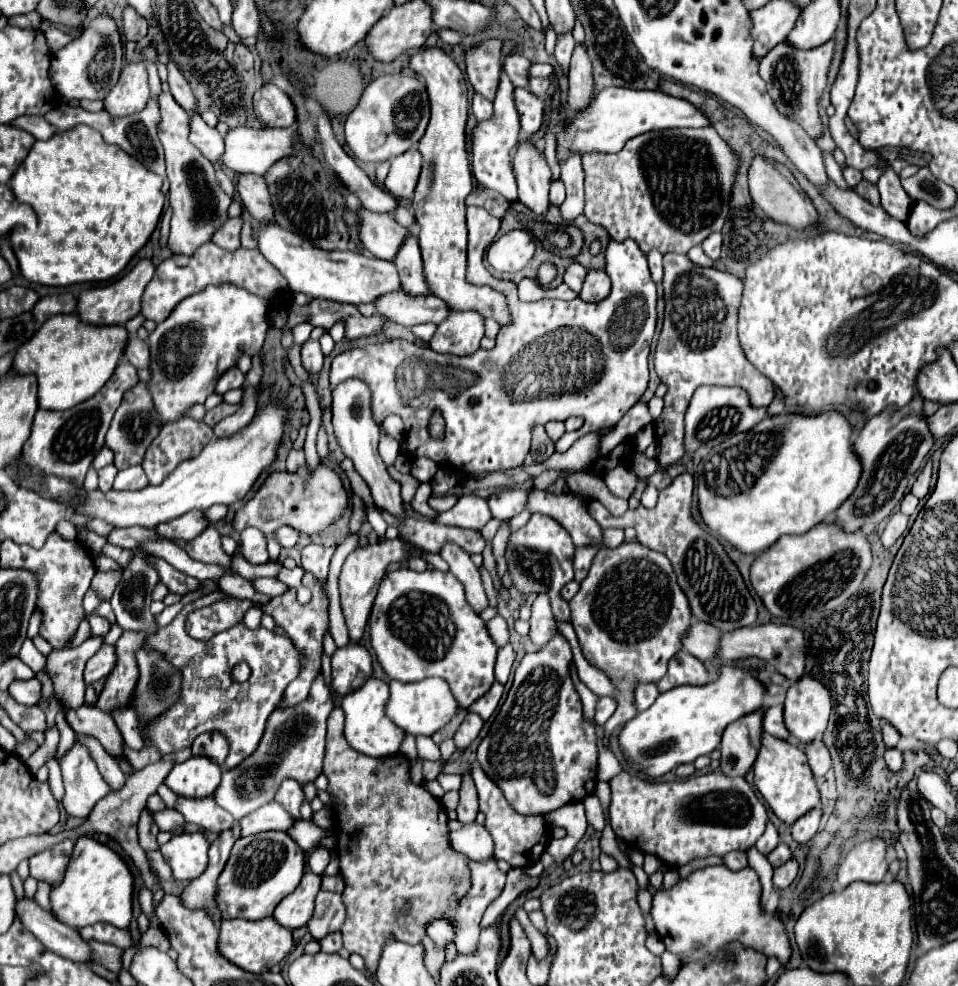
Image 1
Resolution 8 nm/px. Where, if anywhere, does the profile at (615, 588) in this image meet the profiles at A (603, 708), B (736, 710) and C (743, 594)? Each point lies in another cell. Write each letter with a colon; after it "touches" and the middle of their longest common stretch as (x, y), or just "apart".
A: touches (614, 711)
B: touches (628, 720)
C: touches (674, 573)

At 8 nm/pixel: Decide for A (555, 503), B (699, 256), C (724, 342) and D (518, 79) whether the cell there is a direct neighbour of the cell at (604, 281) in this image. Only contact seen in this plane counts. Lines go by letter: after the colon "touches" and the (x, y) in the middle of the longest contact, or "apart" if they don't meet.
A: apart
B: apart
C: apart
D: apart

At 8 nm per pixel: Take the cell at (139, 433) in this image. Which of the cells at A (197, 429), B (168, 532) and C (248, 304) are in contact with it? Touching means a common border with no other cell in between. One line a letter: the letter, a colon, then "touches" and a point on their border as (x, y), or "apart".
A: touches (150, 444)
B: apart
C: touches (154, 404)

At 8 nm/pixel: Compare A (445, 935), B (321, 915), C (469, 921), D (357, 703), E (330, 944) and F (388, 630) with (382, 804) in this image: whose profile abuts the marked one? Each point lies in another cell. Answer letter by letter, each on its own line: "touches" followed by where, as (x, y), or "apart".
A: touches (430, 923)
B: touches (345, 911)
C: touches (466, 892)
D: touches (353, 747)
E: touches (341, 939)
F: apart

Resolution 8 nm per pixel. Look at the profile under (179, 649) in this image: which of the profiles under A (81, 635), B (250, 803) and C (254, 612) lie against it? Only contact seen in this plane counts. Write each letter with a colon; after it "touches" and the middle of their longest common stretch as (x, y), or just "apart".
A: apart
B: touches (255, 747)
C: touches (248, 628)

